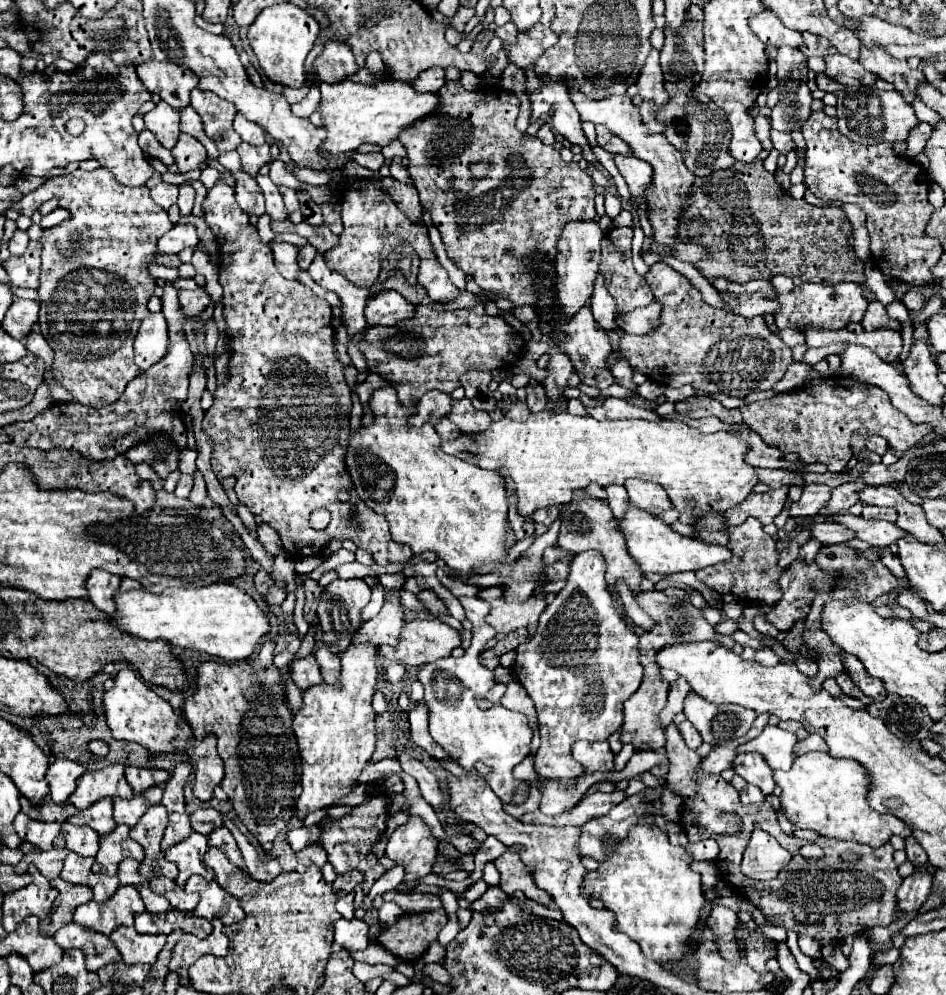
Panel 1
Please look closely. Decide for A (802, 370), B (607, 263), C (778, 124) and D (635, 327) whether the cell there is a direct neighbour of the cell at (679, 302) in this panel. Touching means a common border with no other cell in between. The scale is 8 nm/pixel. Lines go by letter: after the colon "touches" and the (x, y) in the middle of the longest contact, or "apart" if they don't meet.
A: touches (782, 375)
B: touches (649, 286)
C: apart
D: touches (657, 324)

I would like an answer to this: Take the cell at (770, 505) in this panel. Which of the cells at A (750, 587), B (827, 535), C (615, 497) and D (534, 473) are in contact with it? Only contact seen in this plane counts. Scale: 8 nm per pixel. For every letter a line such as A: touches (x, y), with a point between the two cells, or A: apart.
A: touches (741, 523)
B: apart
C: apart
D: touches (738, 503)

